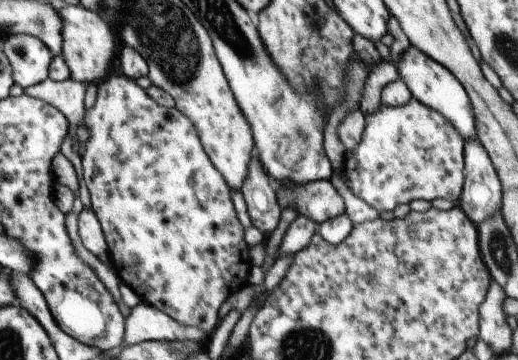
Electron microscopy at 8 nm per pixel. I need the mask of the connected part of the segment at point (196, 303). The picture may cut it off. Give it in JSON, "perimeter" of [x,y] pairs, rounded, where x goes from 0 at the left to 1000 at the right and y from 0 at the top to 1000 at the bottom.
{"perimeter":[[[216,197],[205,219],[189,231],[185,281],[164,314],[160,339],[174,361],[174,383],[162,394],[164,417],[156,431],[158,492],[164,497],[174,536],[176,581],[191,608],[203,653],[220,756],[228,764],[232,781],[251,794],[280,842],[317,867],[355,908],[367,903],[367,908],[386,911],[407,931],[429,892],[421,867],[429,842],[438,836],[438,828],[454,808],[467,803],[481,786],[479,753],[483,753],[490,725],[481,706],[483,683],[471,667],[473,639],[463,622],[448,569],[446,525],[394,419],[378,356],[338,297],[315,300],[278,247],[266,239],[261,222],[243,214],[239,206],[218,206]]]}

